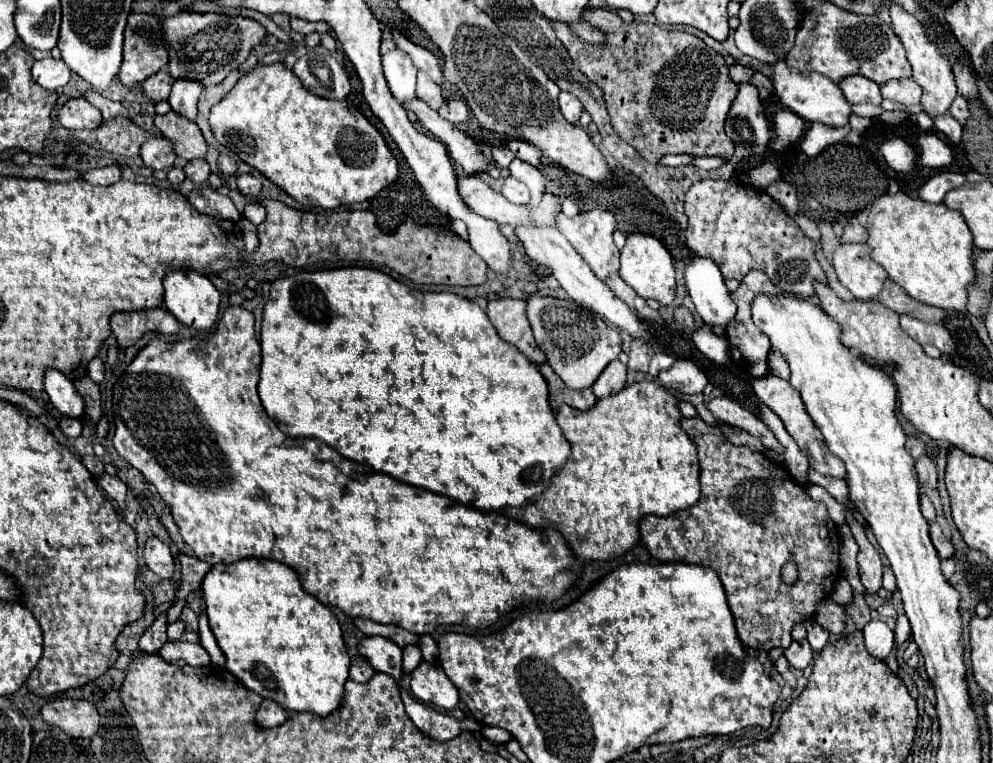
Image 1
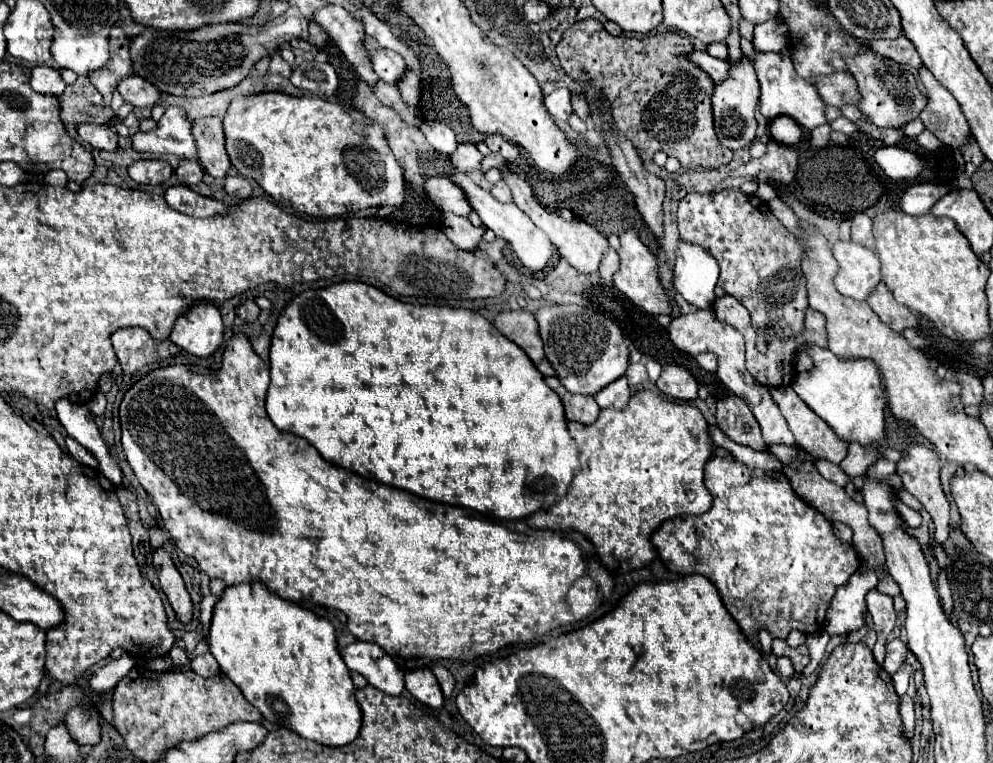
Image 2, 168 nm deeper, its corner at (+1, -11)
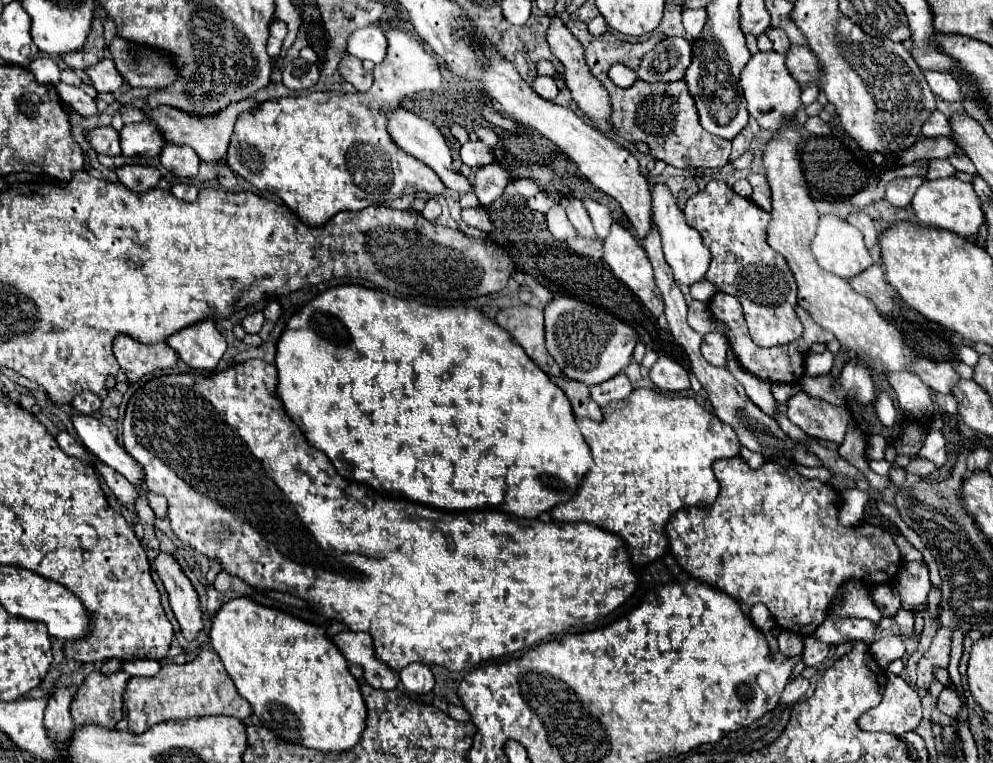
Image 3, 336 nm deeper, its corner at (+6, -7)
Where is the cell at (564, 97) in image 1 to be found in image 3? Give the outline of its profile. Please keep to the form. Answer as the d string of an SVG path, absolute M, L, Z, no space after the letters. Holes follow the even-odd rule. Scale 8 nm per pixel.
M536 74L534 78L532 78L532 90L536 90L544 100L554 100L556 98L556 94L558 94L558 86L556 86L556 82L550 78L550 76L540 76L540 74Z

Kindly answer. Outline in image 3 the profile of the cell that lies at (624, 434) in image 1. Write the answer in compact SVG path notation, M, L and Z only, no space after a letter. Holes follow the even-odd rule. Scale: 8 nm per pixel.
M636 388L626 400L604 406L602 414L602 422L594 422L590 418L578 420L578 426L592 450L594 468L584 478L578 494L568 504L552 508L550 516L558 522L590 522L618 534L626 540L632 562L642 566L668 552L666 524L674 512L690 506L708 506L716 500L720 482L712 472L712 464L720 458L738 456L742 444L728 424L690 396L664 396L648 388Z

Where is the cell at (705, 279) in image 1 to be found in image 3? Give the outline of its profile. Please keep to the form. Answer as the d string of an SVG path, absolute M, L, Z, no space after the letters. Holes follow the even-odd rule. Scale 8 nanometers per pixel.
M654 184L652 186L652 214L654 214L656 228L662 236L662 250L664 250L666 262L670 264L676 282L686 284L686 286L700 282L708 270L710 252L708 252L708 248L704 248L700 234L692 226L686 224L684 214L678 208L678 198L670 192L670 188L666 184Z

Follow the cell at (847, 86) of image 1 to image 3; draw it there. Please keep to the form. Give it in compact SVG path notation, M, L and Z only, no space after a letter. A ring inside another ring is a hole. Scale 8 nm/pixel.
M790 44L790 50L786 52L786 68L798 84L816 82L816 76L820 76L820 70L814 64L816 64L816 58L812 56L812 52L808 52L806 46Z

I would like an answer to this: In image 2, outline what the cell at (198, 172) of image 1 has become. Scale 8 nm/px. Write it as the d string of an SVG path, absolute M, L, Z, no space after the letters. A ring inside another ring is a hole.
M181 160L181 164L175 170L175 174L177 174L177 178L179 178L181 184L191 186L191 188L197 186L201 182L201 178L203 178L201 166L197 162L193 162L193 160Z

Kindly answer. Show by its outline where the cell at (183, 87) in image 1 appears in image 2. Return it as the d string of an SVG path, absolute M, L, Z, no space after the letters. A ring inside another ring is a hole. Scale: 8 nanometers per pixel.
M167 106L163 118L157 124L157 130L137 132L131 142L137 152L153 152L157 156L177 154L181 158L195 160L201 164L193 138L193 122L179 106Z

